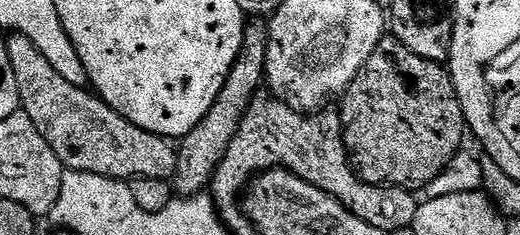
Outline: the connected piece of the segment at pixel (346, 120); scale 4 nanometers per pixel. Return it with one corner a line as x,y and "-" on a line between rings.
385,38
379,43
377,50
373,50
373,54
369,54
369,62
365,62
365,66
357,74
355,81
343,93
341,103
343,103
343,112
341,111
343,141
347,147
347,155
351,157
351,167
355,169
355,173
367,184
378,184
389,188
405,188
412,194
418,193
418,188
419,191
426,189
427,184
441,175
449,166
450,160
464,147
465,121
461,110
461,102
457,98
457,90
451,81
450,71
443,64
433,62
429,58
421,58
421,54
413,54
413,50
409,50
409,46
405,46
401,41
394,38

